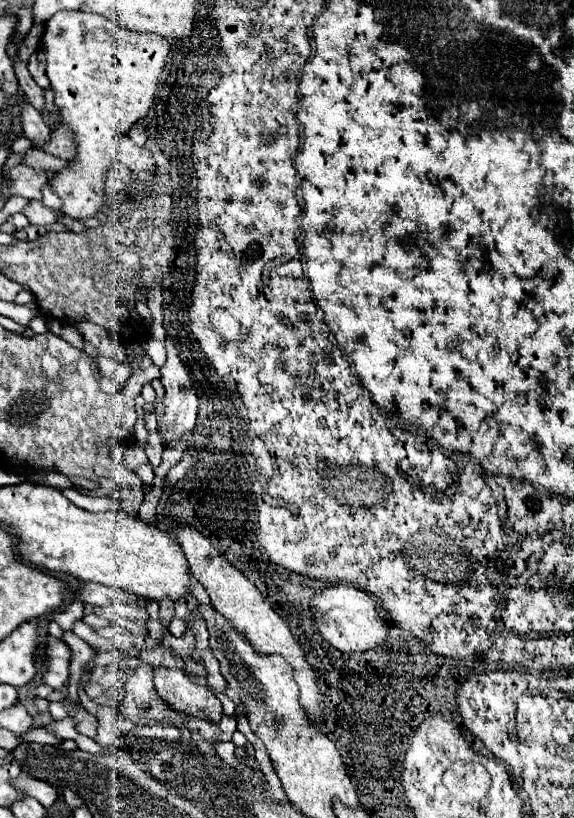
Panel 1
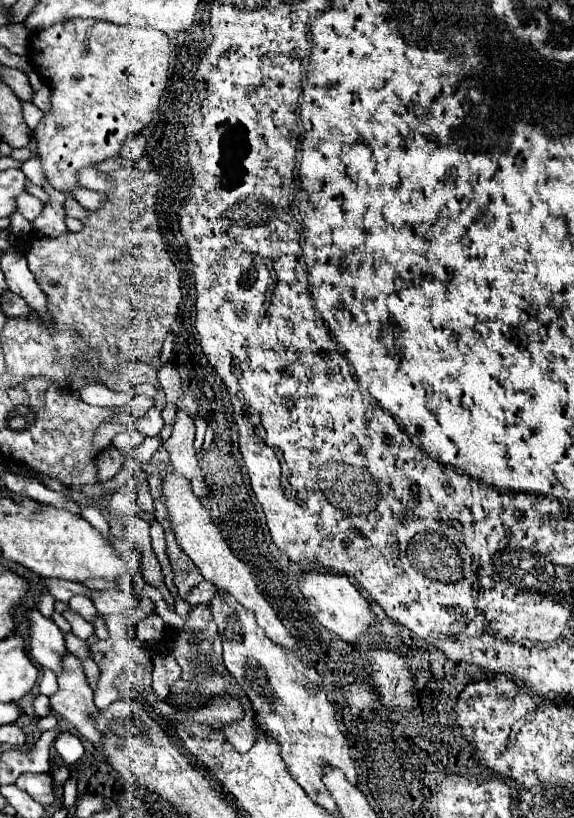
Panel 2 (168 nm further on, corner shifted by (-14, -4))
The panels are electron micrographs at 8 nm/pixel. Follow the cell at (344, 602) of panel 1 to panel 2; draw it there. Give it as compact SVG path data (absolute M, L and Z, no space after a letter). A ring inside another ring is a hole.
M309 572L301 582L301 594L305 596L309 610L315 614L317 622L349 644L359 644L359 634L367 632L369 626L375 622L371 604L365 598L361 598L361 594L349 582L347 576Z

